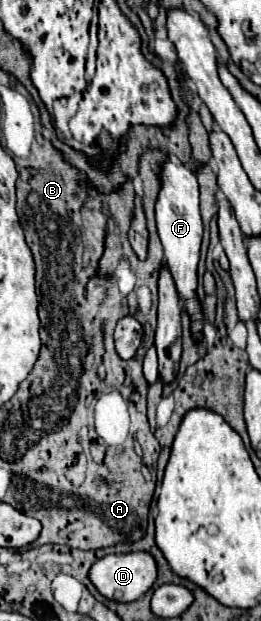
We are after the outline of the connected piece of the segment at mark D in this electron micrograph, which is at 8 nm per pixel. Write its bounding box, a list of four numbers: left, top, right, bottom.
[88,552,156,602]

